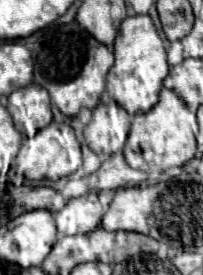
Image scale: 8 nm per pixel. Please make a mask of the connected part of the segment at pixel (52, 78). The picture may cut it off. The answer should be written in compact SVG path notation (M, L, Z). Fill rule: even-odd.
M78 22L52 24L36 32L36 42L32 44L32 56L34 56L34 82L50 92L52 102L58 106L58 110L64 116L74 118L82 108L94 110L98 106L100 96L106 86L106 74L114 64L114 54L104 44L100 44L96 38L92 38Z

